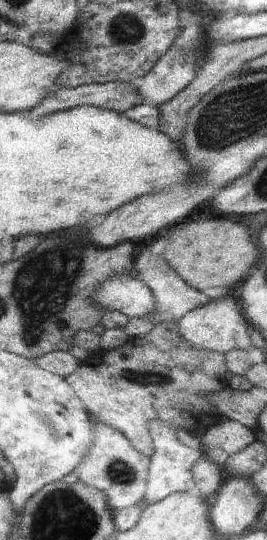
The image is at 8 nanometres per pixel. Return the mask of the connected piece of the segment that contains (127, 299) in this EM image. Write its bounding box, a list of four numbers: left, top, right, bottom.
[98,277,155,318]

